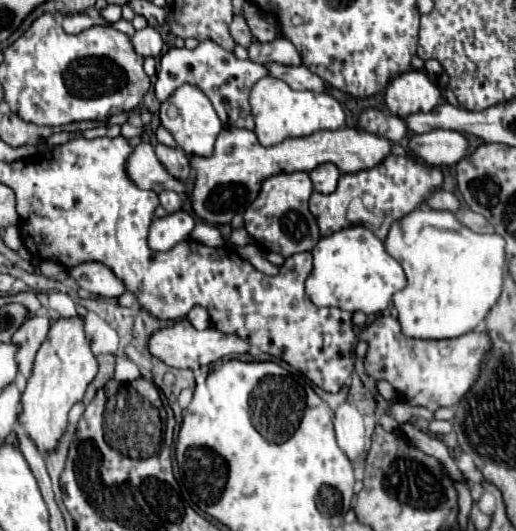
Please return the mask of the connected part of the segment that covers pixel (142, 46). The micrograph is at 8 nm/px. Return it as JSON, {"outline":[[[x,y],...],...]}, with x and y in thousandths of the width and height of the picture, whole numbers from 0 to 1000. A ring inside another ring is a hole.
{"outline":[[[279,51],[279,55],[264,58],[264,66],[252,73],[258,89],[264,89],[264,96],[279,107],[287,107],[287,104],[306,107],[314,96],[314,85],[318,85],[310,62],[298,51]]]}

